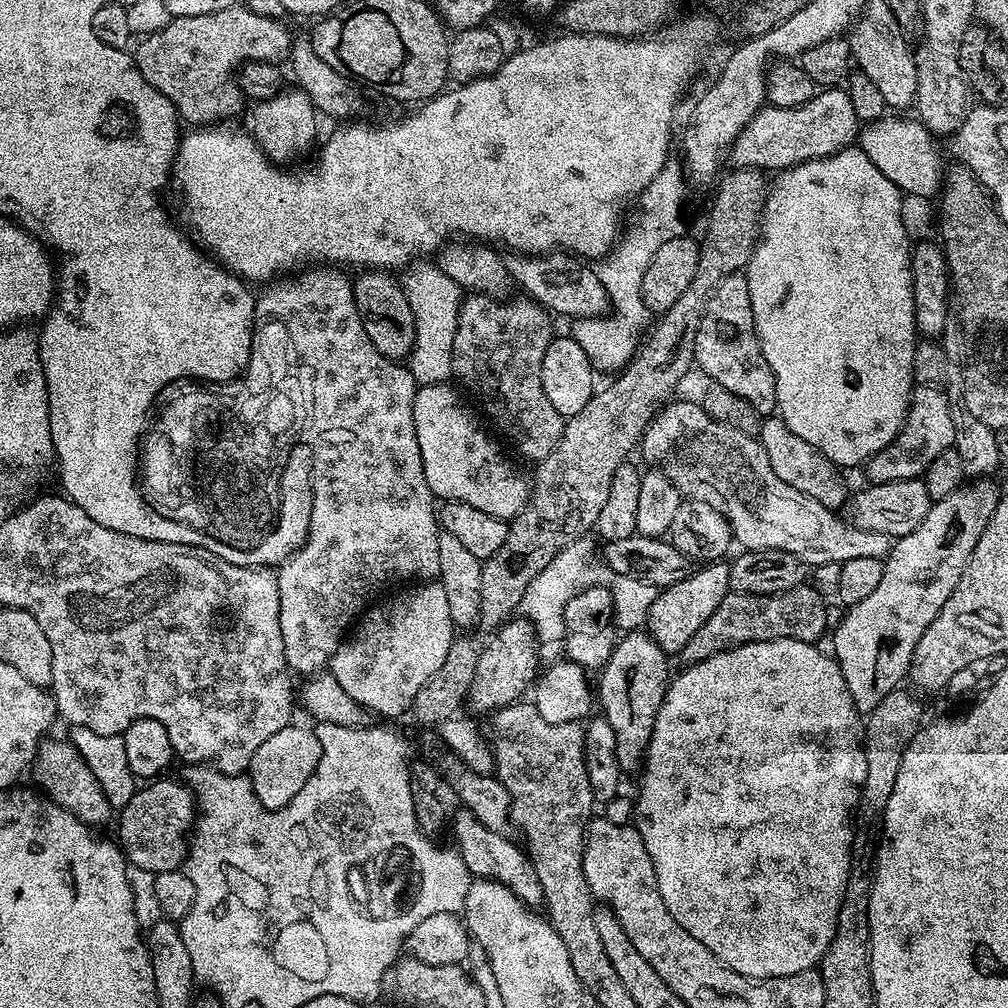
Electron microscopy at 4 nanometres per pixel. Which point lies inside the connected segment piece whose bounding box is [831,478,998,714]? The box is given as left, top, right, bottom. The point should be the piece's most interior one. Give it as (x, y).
(874, 643)

